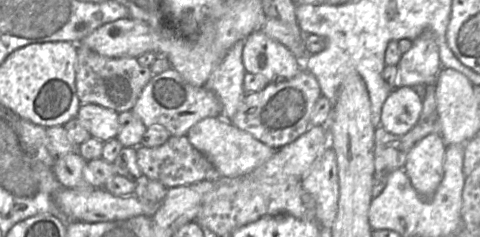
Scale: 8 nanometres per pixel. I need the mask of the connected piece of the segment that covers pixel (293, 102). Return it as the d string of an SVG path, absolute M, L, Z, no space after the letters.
M303 67L292 79L271 82L259 92L247 93L229 122L265 145L278 150L294 142L309 129L314 105L321 95L316 78Z

